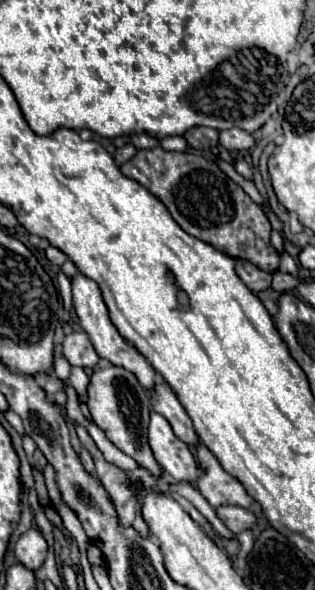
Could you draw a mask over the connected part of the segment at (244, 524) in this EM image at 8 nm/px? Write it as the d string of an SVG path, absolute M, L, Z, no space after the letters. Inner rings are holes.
M221 506L221 508L217 508L217 516L227 524L227 528L233 534L239 534L243 530L251 530L257 522L257 518L251 510L245 510L239 506Z

